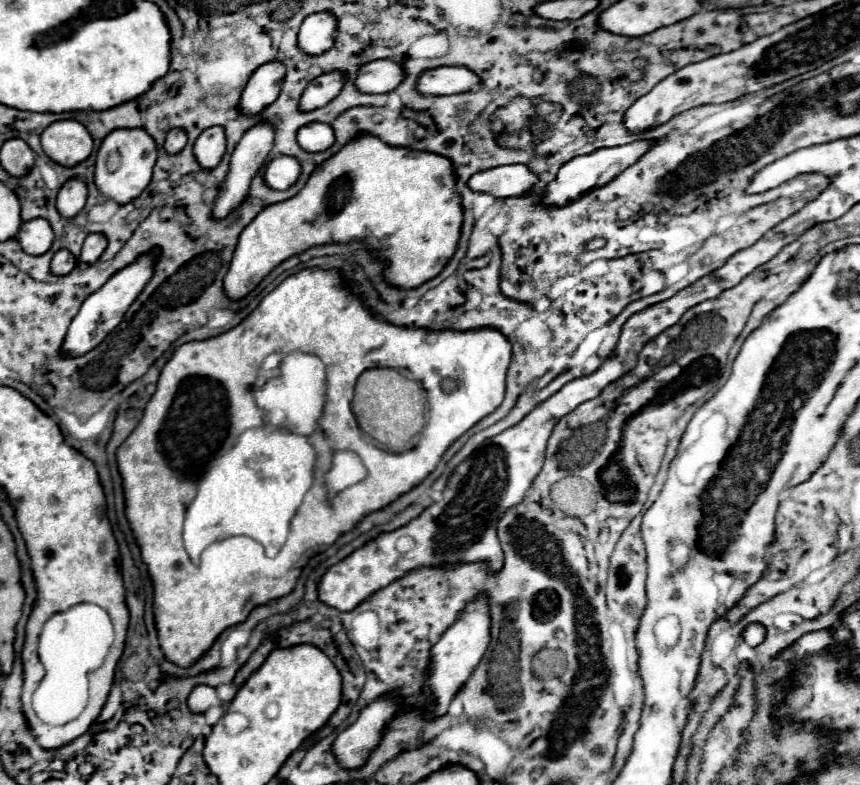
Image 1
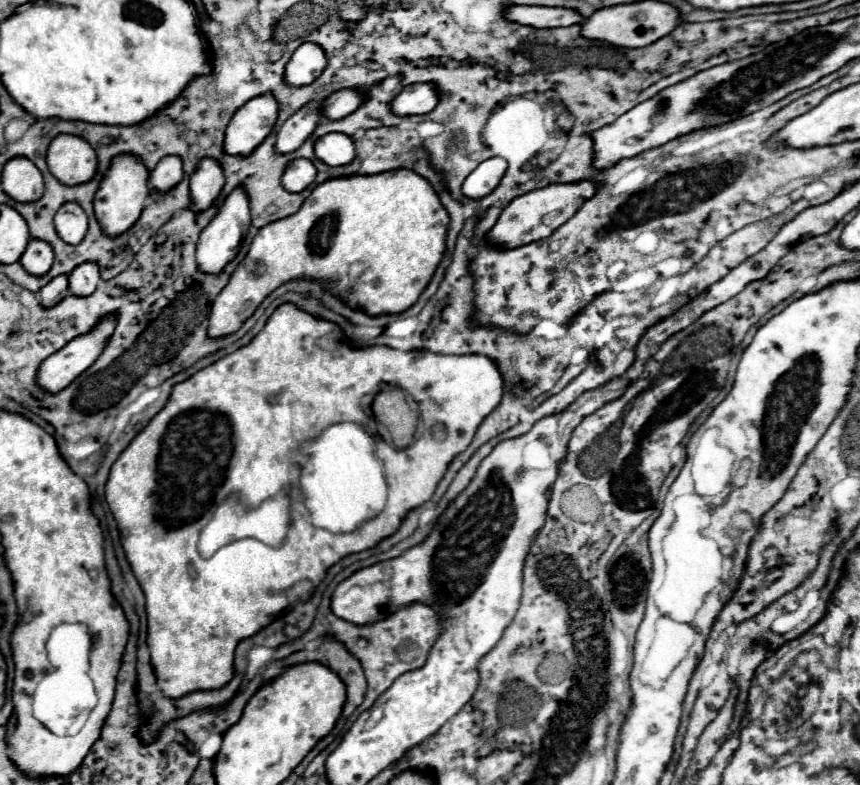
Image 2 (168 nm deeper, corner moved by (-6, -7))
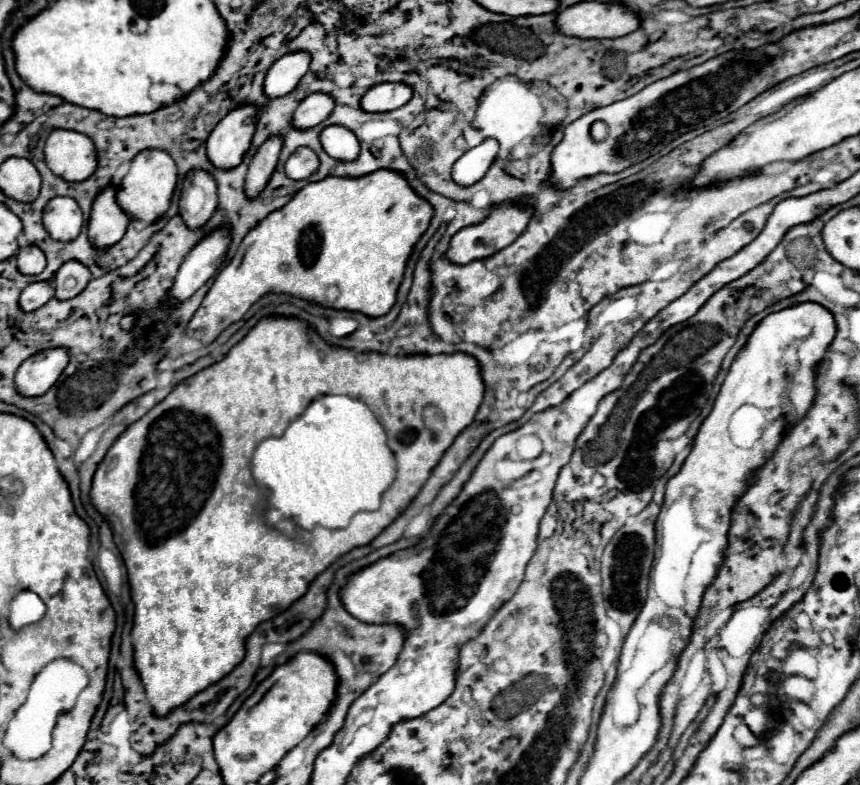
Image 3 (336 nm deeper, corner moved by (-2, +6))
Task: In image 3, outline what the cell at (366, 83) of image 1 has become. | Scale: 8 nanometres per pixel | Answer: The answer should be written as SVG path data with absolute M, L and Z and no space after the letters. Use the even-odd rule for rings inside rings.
M310 94L298 104L292 118L292 126L302 130L312 128L324 122L332 110L334 110L334 102L332 98L328 98L328 94Z

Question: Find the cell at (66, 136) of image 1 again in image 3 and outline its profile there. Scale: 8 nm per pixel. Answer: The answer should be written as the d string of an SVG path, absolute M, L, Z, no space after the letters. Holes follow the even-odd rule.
M52 130L44 146L44 156L48 168L68 182L86 180L96 170L92 140L74 130Z

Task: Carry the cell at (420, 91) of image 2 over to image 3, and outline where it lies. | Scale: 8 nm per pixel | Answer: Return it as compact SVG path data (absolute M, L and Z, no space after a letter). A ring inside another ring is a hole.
M382 82L372 86L360 100L366 112L390 112L412 98L412 88L404 82Z

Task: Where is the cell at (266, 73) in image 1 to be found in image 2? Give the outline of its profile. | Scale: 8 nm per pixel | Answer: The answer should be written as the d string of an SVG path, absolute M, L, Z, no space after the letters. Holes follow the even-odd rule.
M260 95L244 103L226 127L224 153L246 157L250 155L272 131L278 117L278 103L274 97Z

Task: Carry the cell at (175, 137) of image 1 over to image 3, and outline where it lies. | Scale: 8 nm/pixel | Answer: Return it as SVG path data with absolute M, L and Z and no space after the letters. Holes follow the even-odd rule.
M144 150L132 162L128 174L118 182L118 204L134 220L156 222L170 206L176 188L176 164L164 150Z

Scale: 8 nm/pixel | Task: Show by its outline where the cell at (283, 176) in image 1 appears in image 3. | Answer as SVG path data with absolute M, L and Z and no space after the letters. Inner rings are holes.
M298 148L286 162L284 166L288 178L292 180L304 180L310 174L314 174L318 170L318 158L310 148Z

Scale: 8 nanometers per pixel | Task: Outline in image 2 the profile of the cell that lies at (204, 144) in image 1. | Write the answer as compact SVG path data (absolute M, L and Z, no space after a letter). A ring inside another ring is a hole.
M202 159L198 169L190 175L190 209L200 213L206 211L220 195L224 187L224 175L218 163L212 159Z

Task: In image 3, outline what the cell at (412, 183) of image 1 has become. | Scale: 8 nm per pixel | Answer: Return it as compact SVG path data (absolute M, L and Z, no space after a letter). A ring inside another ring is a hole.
M376 170L376 174L366 174L364 178L328 176L310 182L284 208L268 214L268 218L258 222L246 234L238 252L230 264L220 270L202 306L188 322L186 334L204 344L214 342L222 330L238 322L246 310L270 290L300 296L336 310L384 316L396 302L396 292L404 280L408 258L420 236L428 230L432 214L432 204L418 196L404 174L396 170Z

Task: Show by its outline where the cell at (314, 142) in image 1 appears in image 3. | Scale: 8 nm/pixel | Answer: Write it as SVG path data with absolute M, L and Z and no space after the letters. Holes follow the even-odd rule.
M326 126L320 134L324 150L336 160L356 160L360 152L358 138L344 126Z

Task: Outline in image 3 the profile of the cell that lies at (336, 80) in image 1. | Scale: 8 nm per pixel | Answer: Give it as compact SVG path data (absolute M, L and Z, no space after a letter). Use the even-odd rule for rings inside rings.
M268 138L268 142L264 142L258 148L246 174L246 196L256 196L266 186L270 174L276 168L280 150L282 150L280 138Z

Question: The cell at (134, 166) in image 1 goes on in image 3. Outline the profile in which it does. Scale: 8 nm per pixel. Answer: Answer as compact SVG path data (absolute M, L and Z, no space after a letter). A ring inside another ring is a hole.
M106 186L100 190L92 204L92 214L88 220L88 236L94 248L106 248L122 240L130 224L128 214L116 206L116 186Z

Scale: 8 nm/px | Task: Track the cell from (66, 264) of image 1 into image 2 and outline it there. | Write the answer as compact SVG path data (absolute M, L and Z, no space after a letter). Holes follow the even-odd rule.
M58 275L56 279L52 279L46 287L42 287L38 291L38 297L40 297L40 305L44 309L58 305L64 297L68 297L68 277Z

